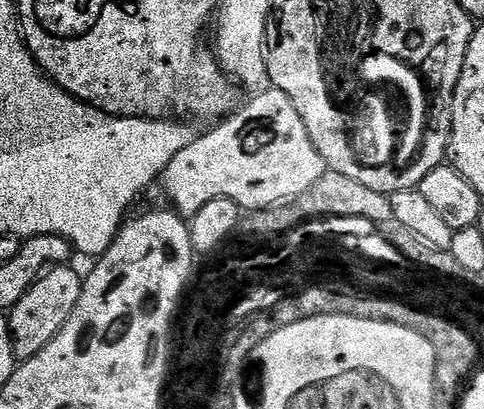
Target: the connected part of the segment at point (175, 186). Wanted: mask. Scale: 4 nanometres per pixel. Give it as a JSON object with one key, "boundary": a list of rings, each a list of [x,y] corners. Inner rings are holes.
{"boundary":[[[269,87],[267,90],[260,90],[255,93],[256,96],[248,105],[237,107],[231,116],[219,121],[208,133],[197,135],[194,142],[190,142],[190,146],[186,146],[186,150],[182,150],[178,154],[174,154],[174,162],[170,162],[170,166],[166,166],[162,177],[162,185],[164,184],[164,192],[168,195],[167,203],[171,205],[175,211],[179,212],[185,218],[191,218],[194,214],[198,214],[198,210],[202,210],[202,206],[206,206],[206,202],[214,202],[218,198],[226,198],[230,202],[237,204],[242,210],[248,212],[256,212],[259,208],[275,208],[277,204],[283,204],[289,200],[304,198],[311,193],[314,182],[318,182],[318,178],[322,178],[322,174],[326,170],[322,154],[314,148],[310,136],[307,134],[306,125],[302,122],[301,115],[294,108],[294,103],[290,98],[276,87]]]}

